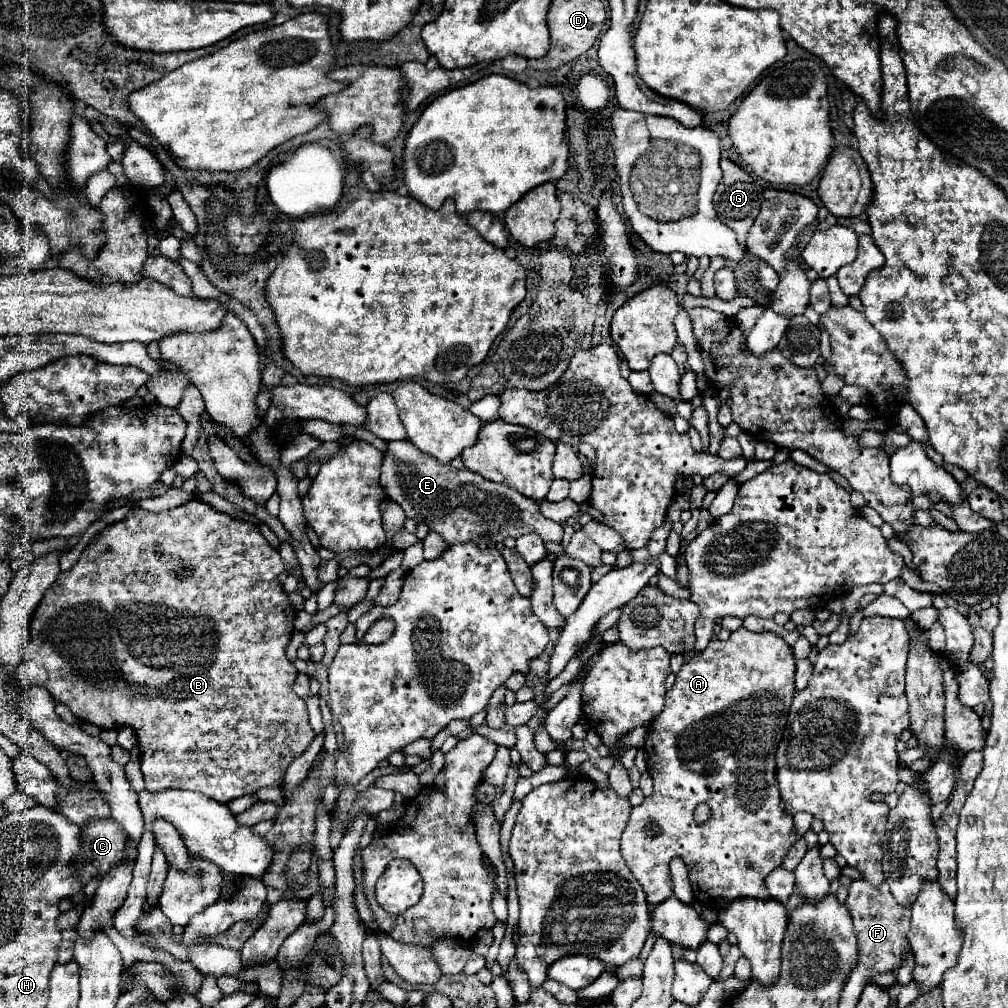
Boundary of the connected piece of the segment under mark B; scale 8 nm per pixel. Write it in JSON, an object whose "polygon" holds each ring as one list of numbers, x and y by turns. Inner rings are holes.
{"polygon":[[193,499,185,505,173,507,163,513,149,513,145,509,133,509,125,519,105,527,97,539,85,547,79,561,69,569,61,571,51,591,47,591,37,605,35,613,29,617,27,627,27,647,25,647,25,665,19,667,21,685,33,687,43,685,57,703,67,705,79,721,87,721,101,729,131,727,137,733,137,743,141,751,141,771,145,775,147,791,161,791,167,787,199,791,219,803,227,803,235,797,255,795,263,787,281,787,285,771,293,759,297,759,315,739,315,733,309,725,309,715,305,701,293,693,293,681,297,669,287,657,287,643,293,635,295,609,287,605,287,595,281,589,277,577,285,571,281,555,269,541,261,535,259,527,233,519,227,513,219,513,207,503],[177,567,189,567,189,575,181,577]]}

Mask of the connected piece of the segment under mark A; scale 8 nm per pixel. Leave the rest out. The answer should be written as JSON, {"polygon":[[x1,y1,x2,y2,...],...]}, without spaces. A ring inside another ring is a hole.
{"polygon":[[745,627,737,629,731,633,731,637,727,641,719,641,713,639,707,649,703,649,701,653,695,653,693,659,689,659,681,671,677,673,677,681,675,685,667,691,665,695,665,709,659,713,659,717,655,717,651,721,651,725,647,727,647,737,645,737,645,753,647,753,647,769,653,777,653,793,649,797,645,797,645,801,633,809,627,829,621,837,621,855,627,863,627,867,631,869,631,873,635,875,635,879,641,883,649,907,661,903,663,899,667,899,669,895,673,895,673,885,671,885,671,875,669,875,669,863,673,857,681,857,689,869,689,881,691,887,695,891,695,899,705,905,705,907,713,907,715,911,723,909,731,899,737,897,757,897,757,899,769,899,769,893,763,885,765,877,777,869,785,857,785,853,789,851,789,847,799,839,793,833,793,819,791,815,785,813,781,797,779,797,779,789,777,789,777,781,775,781,775,745,777,745,777,733,781,727,785,727,787,723,787,715,789,715,789,707,791,707,791,699,795,695,795,659,791,653,791,647,777,637,775,633,753,633],[701,803,707,803,711,807,711,819,705,823,703,829,693,829,693,809],[649,825,657,825,659,831,657,833,649,833,647,827]]}

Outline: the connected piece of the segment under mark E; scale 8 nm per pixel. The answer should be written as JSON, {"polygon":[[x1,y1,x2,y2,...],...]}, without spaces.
{"polygon":[[407,439,387,443,381,465,381,485,385,495,397,501,407,517,425,523,429,531,439,533,447,545,473,541,481,547,489,547,507,537,517,539,525,533,537,533,545,543,563,541,563,527,543,517,537,501,507,485,491,483,473,471,439,465,433,457,417,451]]}

